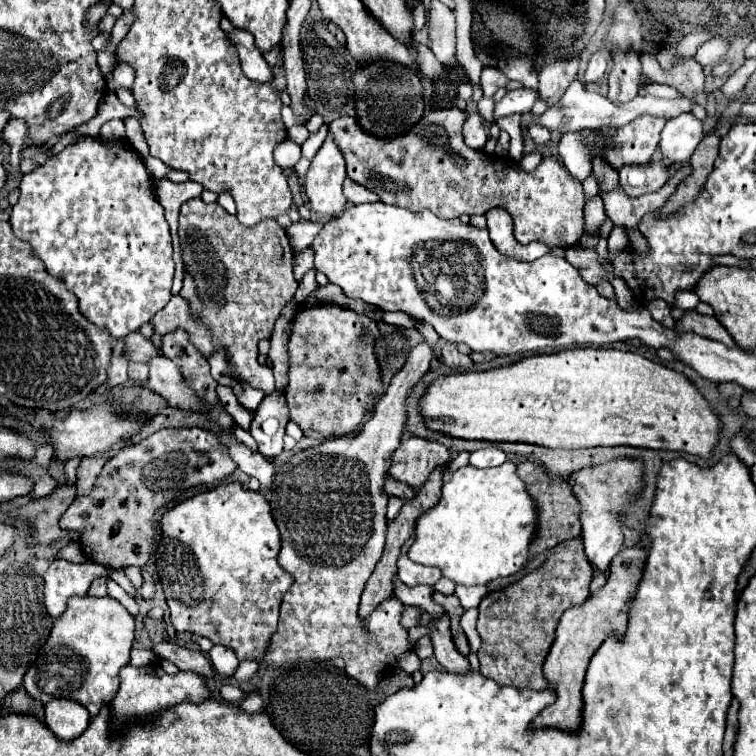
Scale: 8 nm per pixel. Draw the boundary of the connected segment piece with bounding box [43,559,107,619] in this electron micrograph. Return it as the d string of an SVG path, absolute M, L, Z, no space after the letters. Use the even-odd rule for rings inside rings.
M55 559L43 575L45 581L45 609L57 619L65 611L69 597L85 597L89 585L95 577L107 577L107 569L93 561L71 563L65 559Z

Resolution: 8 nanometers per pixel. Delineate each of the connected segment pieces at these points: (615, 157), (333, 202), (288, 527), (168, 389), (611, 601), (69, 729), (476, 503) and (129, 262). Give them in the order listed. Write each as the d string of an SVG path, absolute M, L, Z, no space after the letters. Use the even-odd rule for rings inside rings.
M641 115L629 125L619 127L615 137L607 139L603 145L603 159L609 167L619 171L625 165L645 165L651 161L659 133L665 125L665 119L653 115Z
M331 133L327 143L319 149L319 155L311 161L305 175L305 195L309 197L311 209L321 217L339 217L345 211L347 199L341 191L345 179L345 161L341 151L335 147Z
M421 341L409 353L405 367L391 379L385 395L375 405L375 413L355 439L323 441L317 447L293 455L285 465L277 469L269 503L273 519L281 533L279 565L293 575L295 583L283 597L277 633L271 637L261 661L265 667L273 669L291 661L329 661L333 657L341 657L345 661L345 673L363 683L367 689L373 689L397 663L397 657L409 651L409 633L401 625L405 603L391 595L387 601L377 605L377 609L367 619L361 621L359 599L365 581L371 575L371 565L377 565L385 545L387 493L383 491L383 475L391 467L391 455L395 453L403 437L407 421L405 403L409 391L427 373L431 359L433 353L429 345Z
M163 355L151 357L147 361L149 367L149 389L163 395L169 405L191 409L191 411L207 411L199 399L195 399L193 391L183 383L183 377L179 375L179 367Z
M635 545L633 549L625 549L615 559L611 561L611 575L605 587L591 595L583 605L571 607L563 613L559 627L557 627L557 639L543 663L543 675L549 683L549 689L555 691L557 701L549 707L545 707L537 719L531 723L533 729L543 729L543 727L557 727L561 731L579 731L583 725L583 681L587 673L589 659L593 653L599 649L599 645L605 641L609 633L615 633L617 637L623 635L625 625L627 625L627 615L625 615L625 603L631 599L641 573L643 573L643 563L645 563L645 549L643 545Z
M53 699L45 705L45 725L61 741L73 741L89 725L87 709L71 699Z
M505 461L501 467L493 469L475 469L467 465L451 473L443 483L439 503L415 523L415 539L407 553L409 559L441 569L443 577L459 585L487 585L493 579L517 573L529 557L529 543L535 531L535 503L525 493L515 467L513 461Z
M79 137L73 145L65 147L61 153L53 155L49 161L45 161L43 165L35 167L31 173L23 175L21 179L21 197L17 201L17 205L11 209L11 229L15 233L15 237L19 237L21 241L27 241L33 249L33 255L39 257L45 263L45 269L49 275L57 277L59 281L65 283L65 287L69 291L73 291L79 299L79 311L81 315L91 321L97 327L103 327L109 331L111 337L119 339L131 331L139 331L141 325L149 323L149 319L163 309L169 299L171 299L171 283L173 283L173 271L175 271L175 263L173 263L173 243L171 243L171 231L169 231L169 223L165 219L165 211L161 207L161 203L157 201L155 195L155 181L151 177L151 173L147 171L141 155L123 139L113 139L107 141L103 137Z

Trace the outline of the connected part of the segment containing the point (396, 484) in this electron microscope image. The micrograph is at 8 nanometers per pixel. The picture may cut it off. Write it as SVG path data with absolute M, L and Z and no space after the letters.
M387 473L387 475L385 475L385 491L387 491L389 495L401 497L401 499L409 499L409 497L413 497L413 493L415 493L407 483L393 479L393 477L391 477L391 473Z

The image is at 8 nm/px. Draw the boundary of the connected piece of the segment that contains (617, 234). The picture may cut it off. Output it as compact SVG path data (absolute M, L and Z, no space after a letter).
M614 225L607 239L607 242L608 250L616 251L625 249L628 245L629 239L625 229Z

